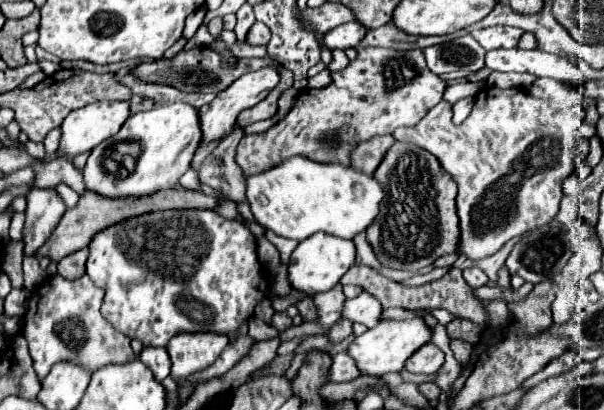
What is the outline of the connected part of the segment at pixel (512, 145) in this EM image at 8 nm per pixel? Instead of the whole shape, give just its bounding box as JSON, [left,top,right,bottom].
[394,87,588,259]

